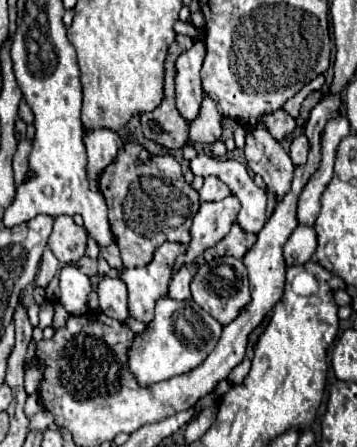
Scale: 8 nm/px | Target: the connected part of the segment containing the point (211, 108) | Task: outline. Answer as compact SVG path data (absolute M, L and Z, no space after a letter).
M205 95L199 107L199 115L191 121L189 139L193 143L213 143L221 137L221 115L215 103Z

